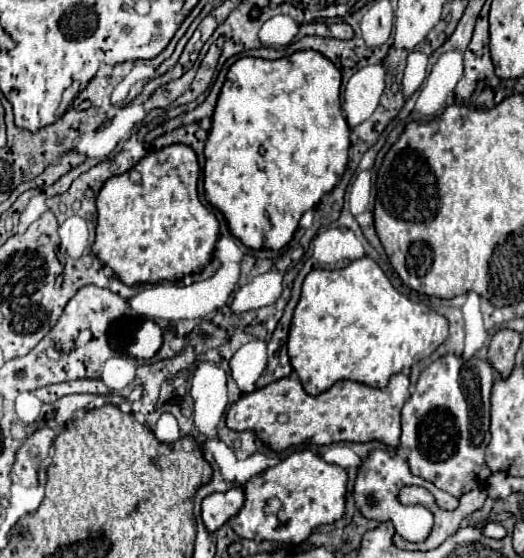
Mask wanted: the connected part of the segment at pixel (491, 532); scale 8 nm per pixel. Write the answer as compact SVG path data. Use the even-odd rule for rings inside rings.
M487 522L483 528L481 528L481 534L489 536L489 538L503 538L507 534L507 530L499 524L499 522Z

